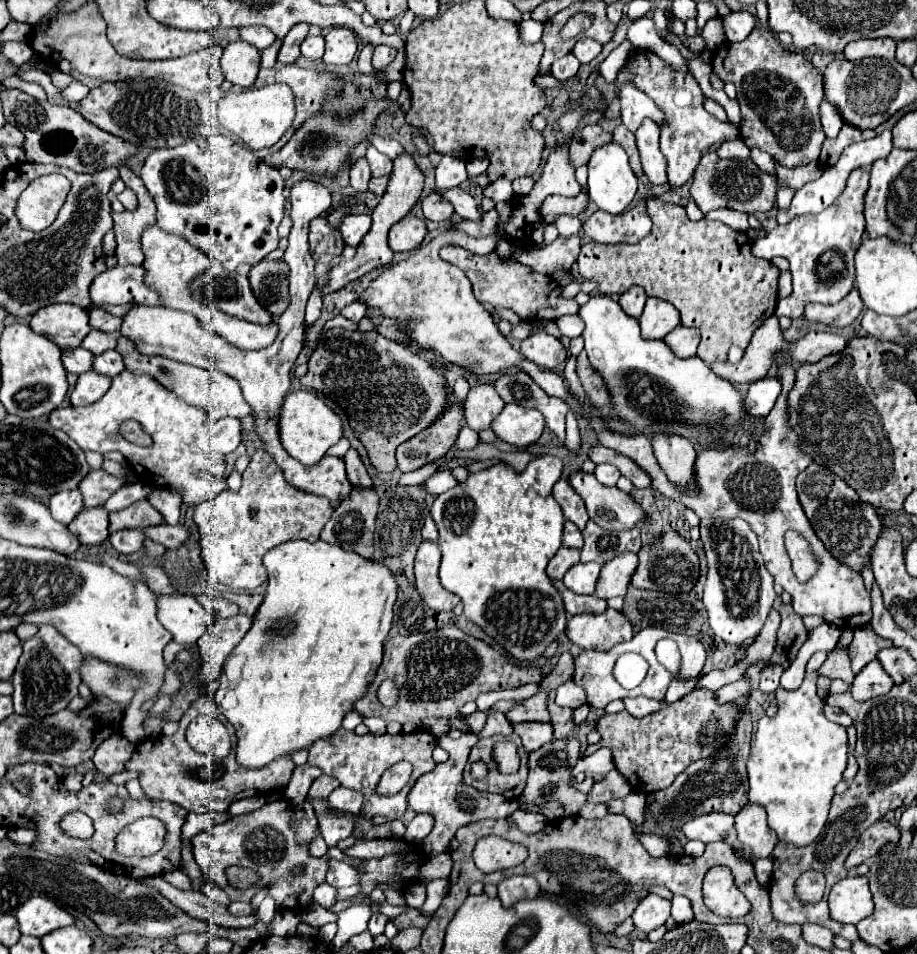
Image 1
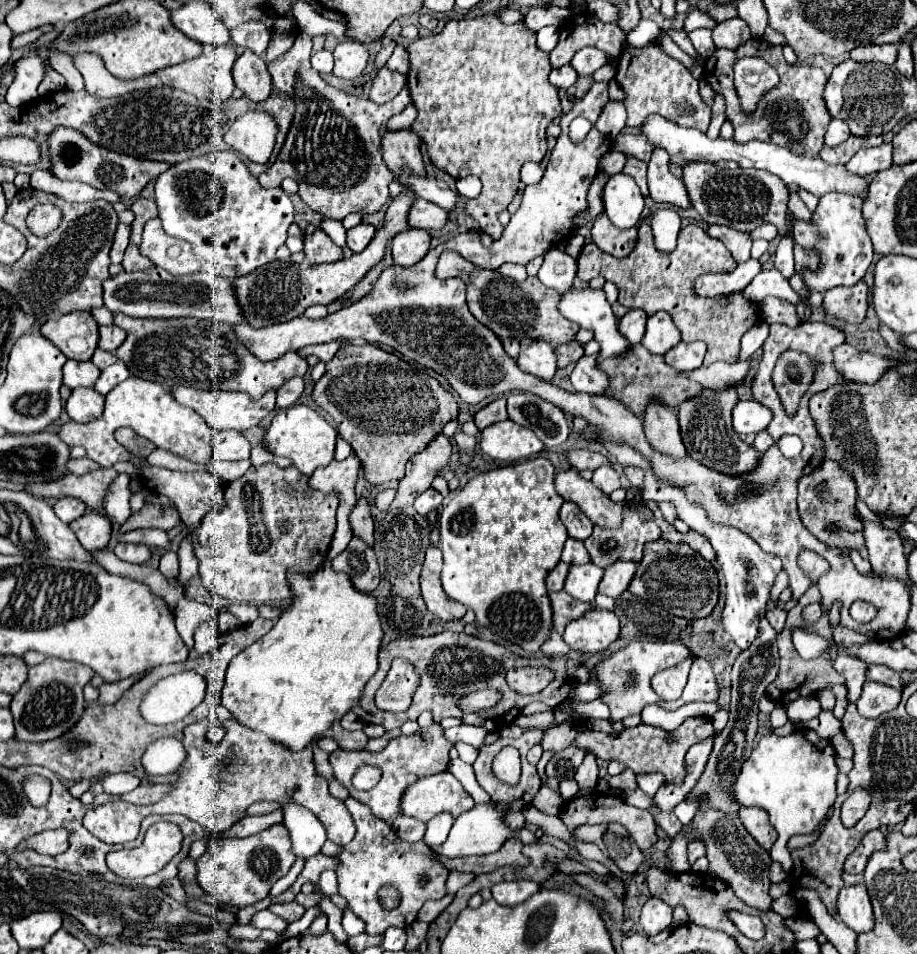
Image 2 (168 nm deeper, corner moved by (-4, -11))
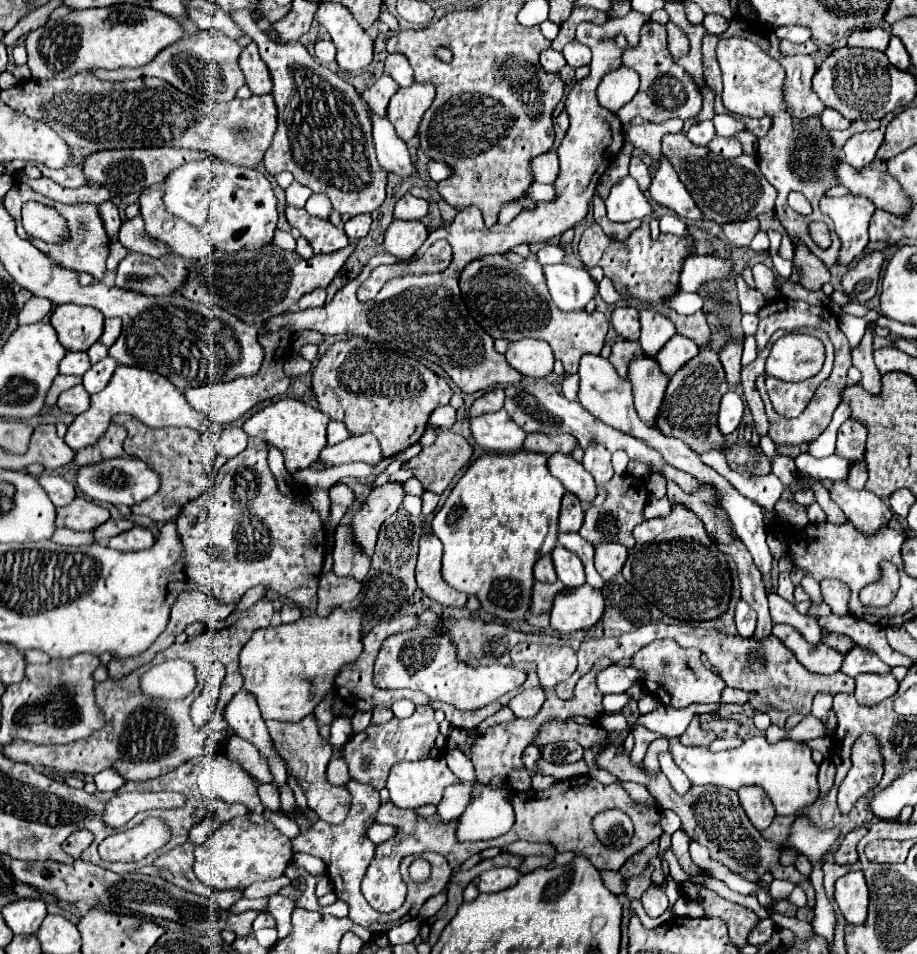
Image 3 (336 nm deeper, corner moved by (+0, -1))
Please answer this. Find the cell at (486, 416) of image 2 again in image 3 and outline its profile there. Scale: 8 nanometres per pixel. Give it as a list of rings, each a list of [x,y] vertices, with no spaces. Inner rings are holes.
[[[496,387],[492,391],[486,391],[482,397],[478,397],[470,407],[470,417],[480,417],[490,411],[500,411],[504,407],[504,389]]]

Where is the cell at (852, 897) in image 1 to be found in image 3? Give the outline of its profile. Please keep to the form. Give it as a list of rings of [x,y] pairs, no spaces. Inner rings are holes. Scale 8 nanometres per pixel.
[[[858,867],[850,869],[844,877],[836,881],[836,905],[840,913],[852,925],[862,925],[866,921],[868,909],[868,887],[864,875]]]

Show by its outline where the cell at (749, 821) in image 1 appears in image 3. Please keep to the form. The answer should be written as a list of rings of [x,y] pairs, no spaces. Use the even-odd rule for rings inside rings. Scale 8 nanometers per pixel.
[[[742,787],[738,791],[738,797],[740,797],[740,803],[742,803],[742,809],[746,811],[748,819],[752,821],[752,825],[758,831],[764,831],[772,825],[776,813],[774,813],[774,807],[772,807],[768,795],[764,793],[764,789],[760,789],[760,787]]]

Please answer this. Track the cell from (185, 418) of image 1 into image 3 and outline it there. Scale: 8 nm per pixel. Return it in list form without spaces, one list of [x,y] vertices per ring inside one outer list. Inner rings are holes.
[[[118,365],[110,383],[96,395],[92,395],[92,403],[90,409],[78,417],[74,417],[72,425],[68,427],[68,433],[64,437],[64,441],[72,447],[72,449],[84,449],[84,447],[92,447],[100,441],[100,437],[104,437],[108,425],[110,425],[110,417],[114,413],[130,413],[134,417],[140,417],[140,421],[152,429],[160,429],[160,427],[190,427],[198,433],[208,431],[208,419],[204,417],[204,413],[192,409],[188,405],[188,401],[184,399],[184,395],[162,375],[146,371],[146,369],[138,369],[138,367],[124,367]]]

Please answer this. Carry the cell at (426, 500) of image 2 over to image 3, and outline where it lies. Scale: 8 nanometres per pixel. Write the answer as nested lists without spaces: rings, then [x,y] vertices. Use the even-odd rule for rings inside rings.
[[[406,495],[406,497],[404,497],[402,507],[404,507],[404,509],[410,513],[410,515],[420,515],[420,511],[422,511],[422,501],[420,501],[420,497]]]

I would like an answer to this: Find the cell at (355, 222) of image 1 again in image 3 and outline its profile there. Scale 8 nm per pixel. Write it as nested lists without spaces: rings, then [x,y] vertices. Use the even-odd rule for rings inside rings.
[[[354,215],[352,219],[348,219],[344,223],[344,231],[348,235],[348,239],[362,239],[364,235],[368,235],[368,229],[370,229],[370,215]]]

